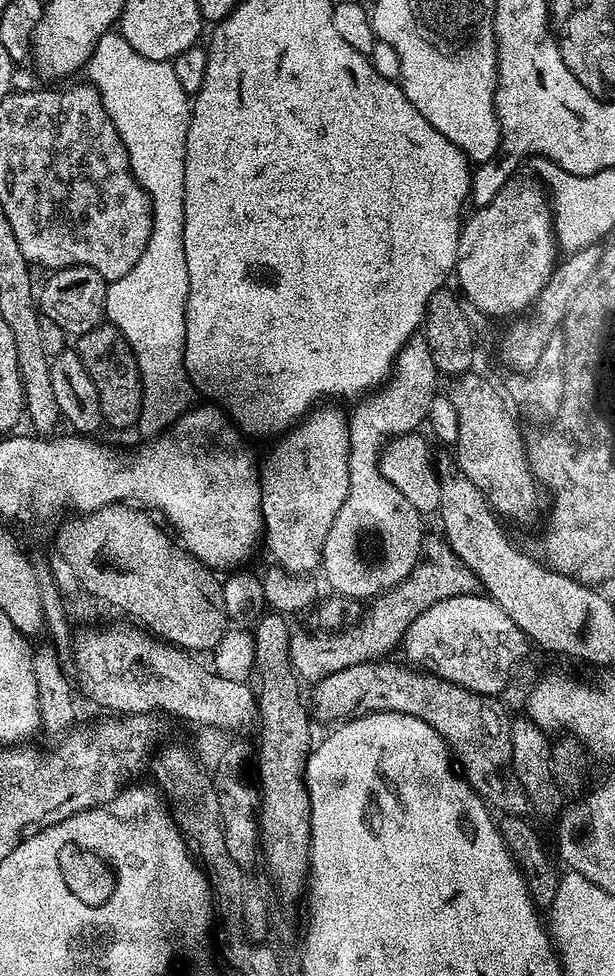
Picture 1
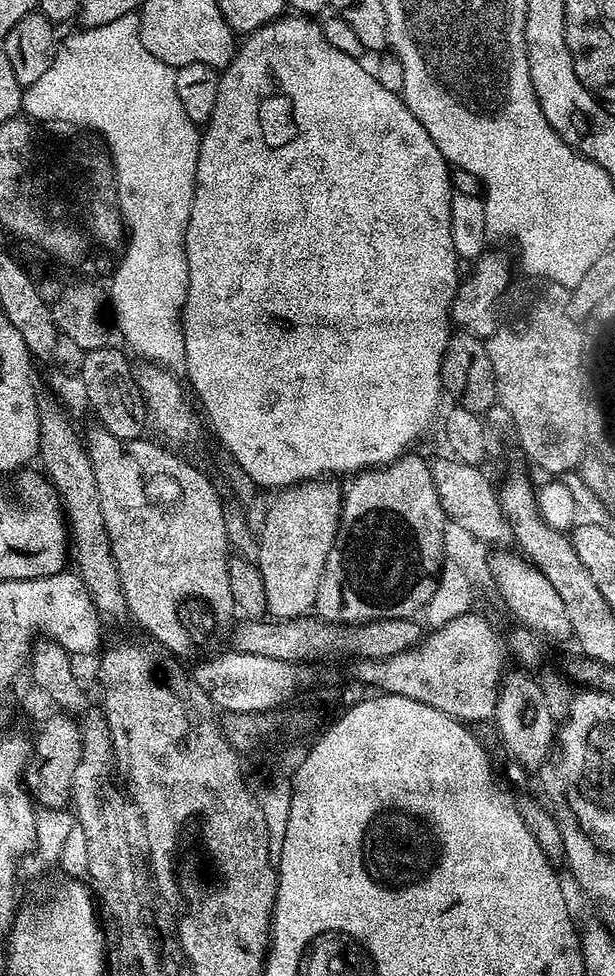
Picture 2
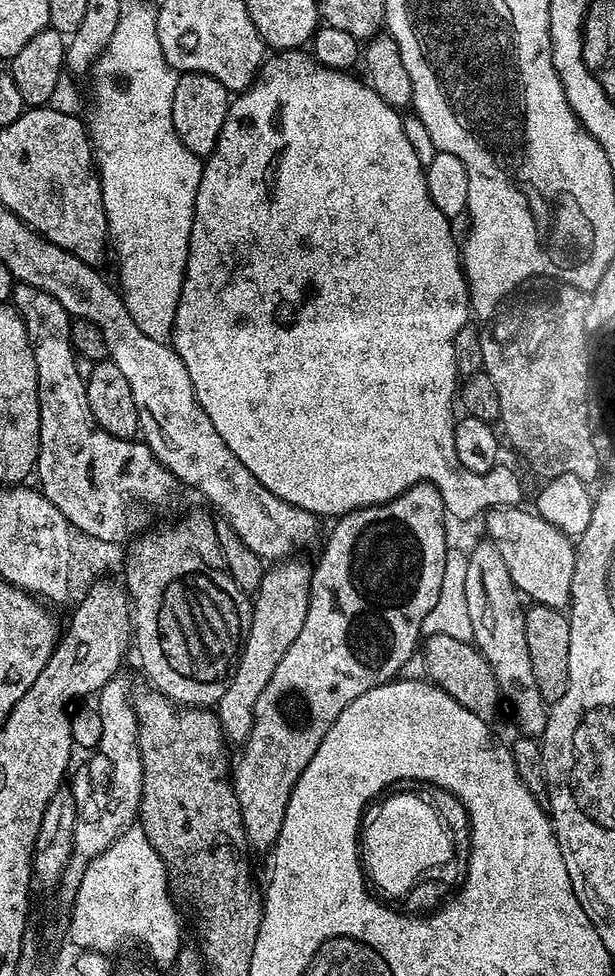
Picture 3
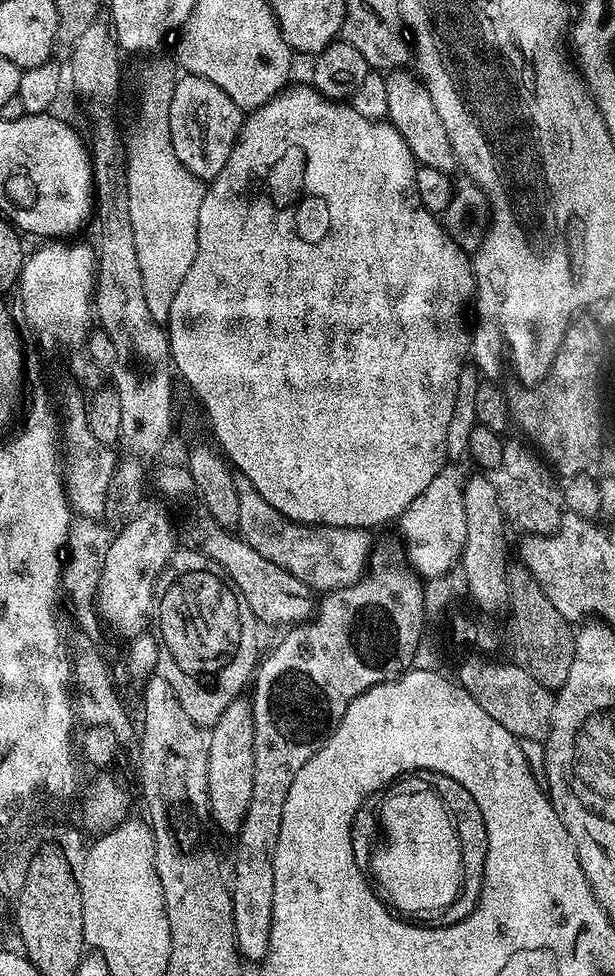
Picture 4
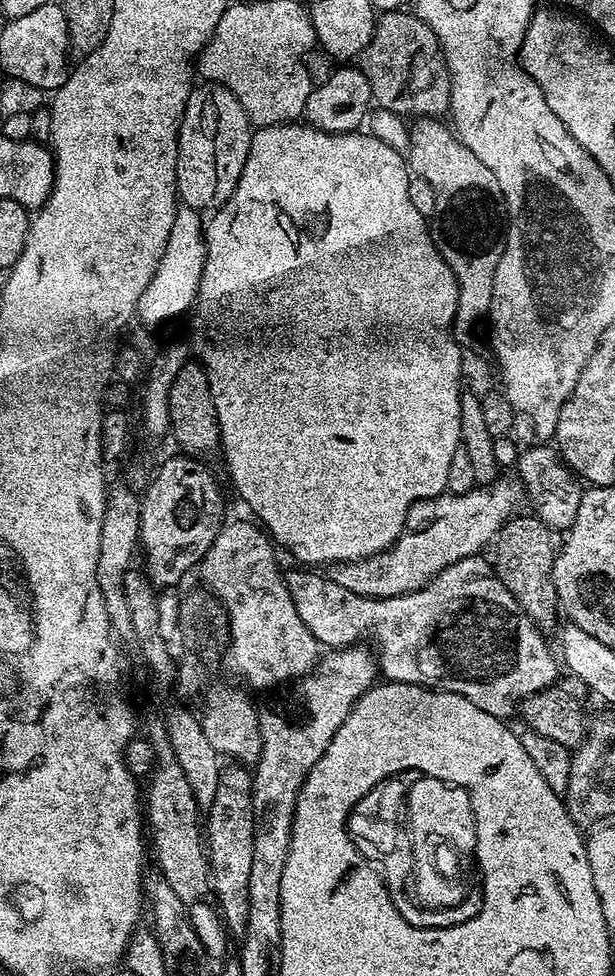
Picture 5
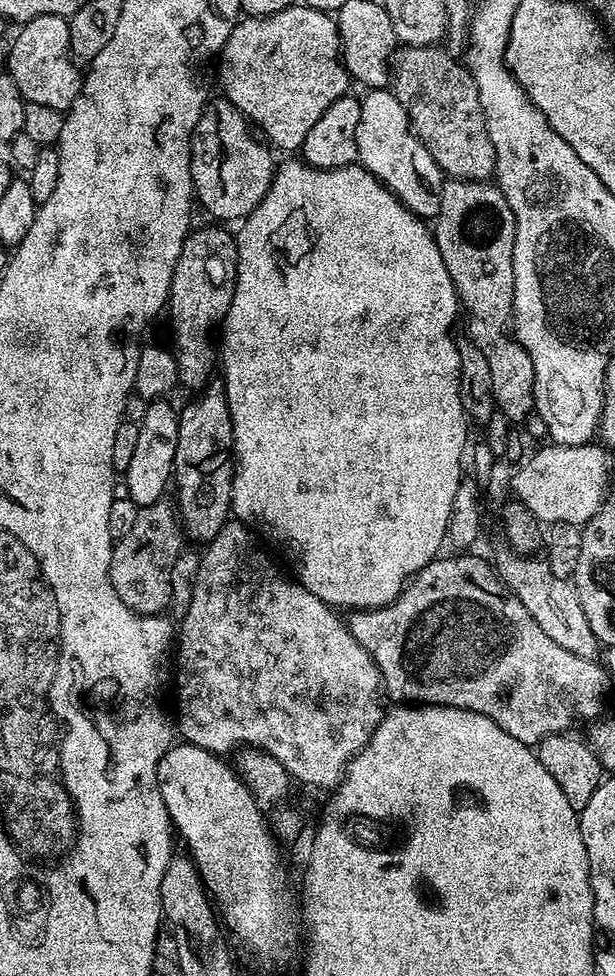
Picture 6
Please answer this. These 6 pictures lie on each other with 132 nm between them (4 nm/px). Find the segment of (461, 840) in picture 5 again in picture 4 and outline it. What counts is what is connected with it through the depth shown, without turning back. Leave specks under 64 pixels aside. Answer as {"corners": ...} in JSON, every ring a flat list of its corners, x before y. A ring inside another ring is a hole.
{"corners":[[396,792,385,798,384,805,379,805,378,815,382,839,370,857,370,876,383,899,400,914,436,912,439,908,450,907,460,892,460,879,464,876,464,852,460,849,460,836,452,825,447,806,432,792]]}

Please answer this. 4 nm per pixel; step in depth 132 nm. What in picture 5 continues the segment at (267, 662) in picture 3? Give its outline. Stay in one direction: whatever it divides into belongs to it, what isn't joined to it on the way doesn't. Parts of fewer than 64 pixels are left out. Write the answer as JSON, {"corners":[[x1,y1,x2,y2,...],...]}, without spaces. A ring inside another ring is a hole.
{"corners":[[239,762,229,765,221,767,214,802,206,809,206,843,210,888,214,896,216,892,219,919,226,932,228,928,230,935,243,938,250,918,250,869,254,862,253,773]]}

